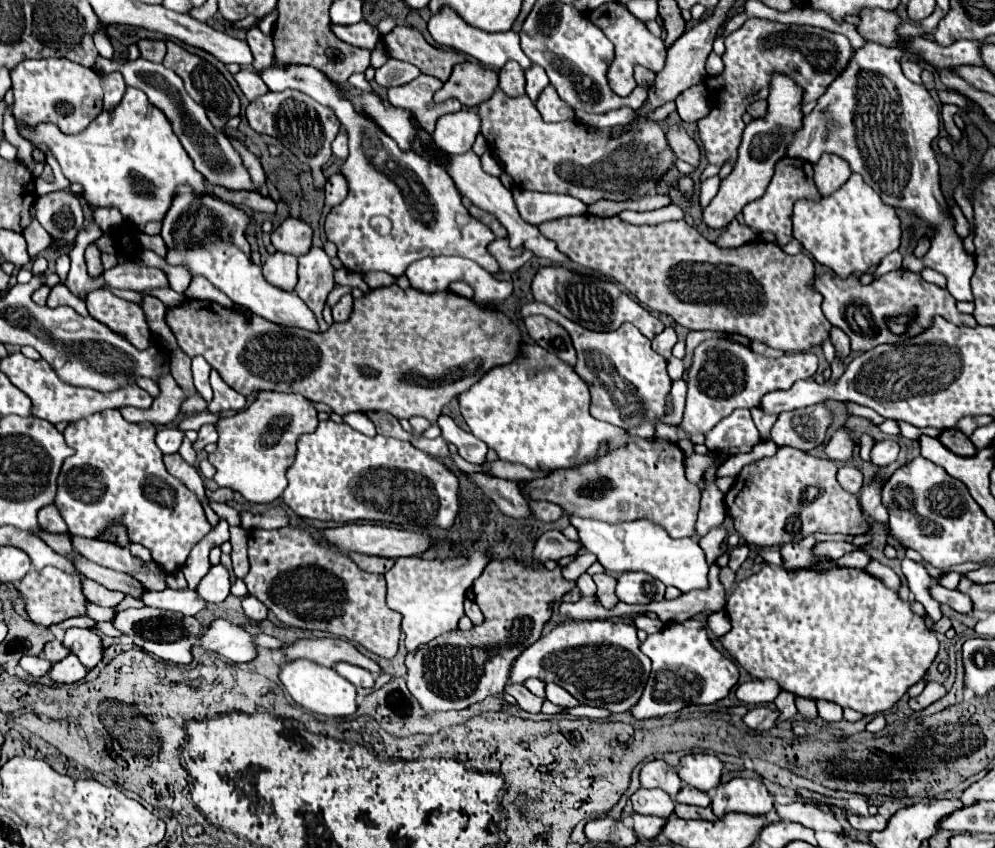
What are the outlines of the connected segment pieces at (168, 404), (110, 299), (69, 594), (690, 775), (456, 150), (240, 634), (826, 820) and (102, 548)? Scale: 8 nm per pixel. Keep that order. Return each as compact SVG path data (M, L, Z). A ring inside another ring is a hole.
M162 376L158 381L160 396L154 398L148 410L138 408L122 408L122 416L128 422L152 422L156 426L166 426L176 420L186 394L172 376Z
M108 288L88 292L86 306L92 318L104 322L114 332L126 336L136 348L148 348L154 342L142 308L134 302L114 296Z
M46 566L42 572L34 572L30 570L26 578L22 578L20 582L14 584L20 594L26 600L26 612L32 618L32 622L36 626L48 628L52 624L60 624L66 618L72 616L82 616L84 614L84 594L82 594L82 586L80 586L80 578L78 576L70 576L58 568Z
M686 754L676 772L684 784L706 792L720 784L722 762L714 754Z
M460 110L456 114L440 116L432 134L434 144L450 154L464 154L472 148L480 132L480 118L474 110Z
M212 620L202 632L200 646L224 656L230 662L250 662L256 656L256 644L252 636L242 630L242 626L230 624L226 620Z
M774 802L774 812L778 818L788 822L798 822L812 830L830 830L842 832L842 826L836 822L832 810L826 804L812 804L812 802L790 802L778 804Z
M72 536L72 544L74 544L76 552L80 552L84 558L88 558L88 560L104 566L104 568L112 568L116 572L164 574L162 566L154 564L154 560L142 562L140 558L132 556L132 552L128 548L122 548L122 546L116 546L116 544L110 544L110 542L86 540L86 538L80 538L80 536Z

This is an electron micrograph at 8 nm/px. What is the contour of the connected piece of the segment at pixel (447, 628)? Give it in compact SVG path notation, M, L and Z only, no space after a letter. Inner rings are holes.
M474 552L466 556L454 556L448 560L426 560L420 556L398 558L394 566L384 574L388 584L388 606L402 614L402 630L406 634L406 650L414 652L420 644L426 644L442 634L458 630L458 622L464 616L466 590L482 574L490 562L488 552Z

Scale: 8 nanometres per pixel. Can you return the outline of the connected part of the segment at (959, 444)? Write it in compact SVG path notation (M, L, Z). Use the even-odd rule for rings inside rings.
M948 428L948 430L942 430L940 432L940 436L938 436L938 440L946 446L946 448L950 448L954 454L958 454L958 456L974 456L976 454L976 448L972 446L972 442L966 438L966 434L962 434L960 430L956 430L956 428Z

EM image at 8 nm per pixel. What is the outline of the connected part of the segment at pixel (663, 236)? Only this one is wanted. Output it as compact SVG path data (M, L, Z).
M584 214L544 222L538 228L542 236L554 240L558 250L570 256L572 262L602 272L622 290L634 294L644 306L660 314L670 314L688 330L742 334L782 352L806 352L814 346L822 346L822 342L830 338L832 326L822 314L822 296L814 288L814 262L808 254L790 256L776 244L758 240L738 248L718 248L718 244L706 240L684 220L664 222L658 226L632 226L622 222L618 216L600 218Z

